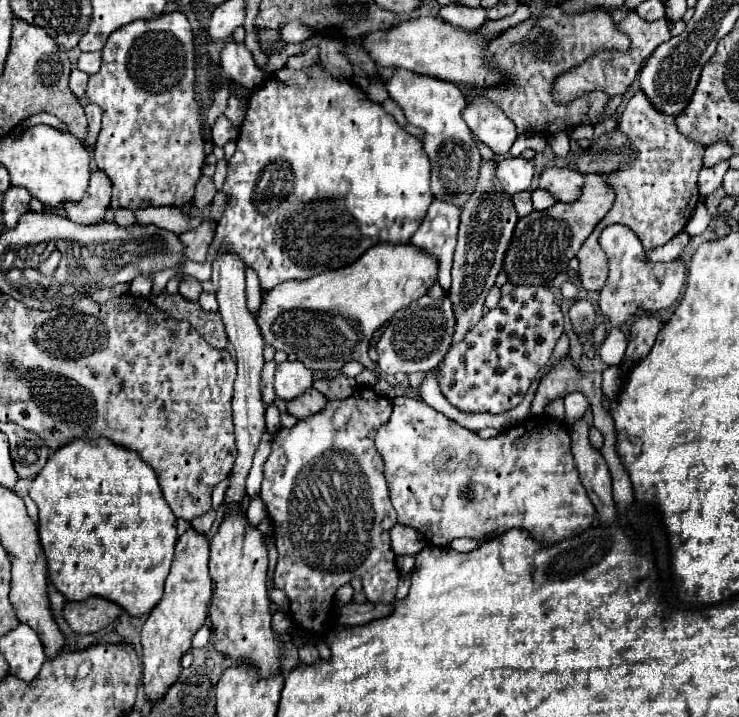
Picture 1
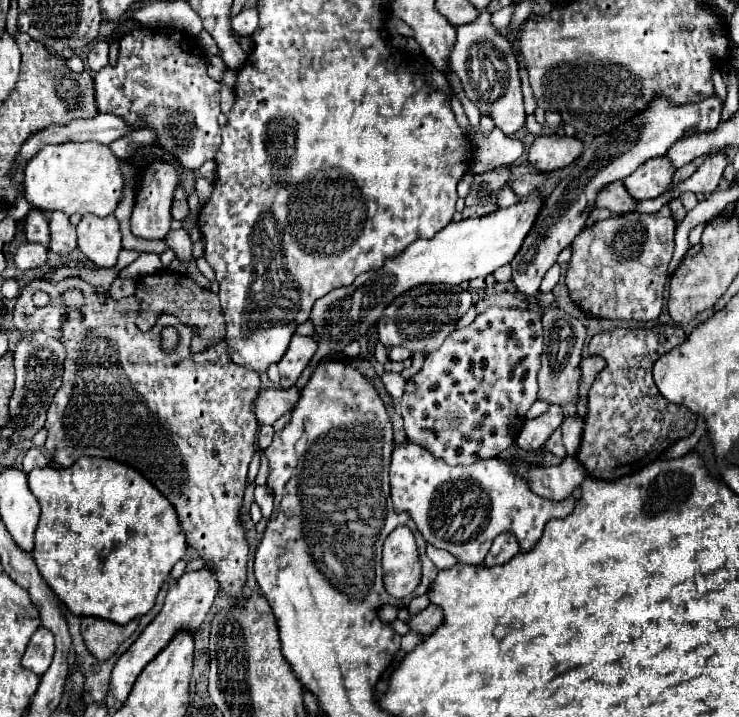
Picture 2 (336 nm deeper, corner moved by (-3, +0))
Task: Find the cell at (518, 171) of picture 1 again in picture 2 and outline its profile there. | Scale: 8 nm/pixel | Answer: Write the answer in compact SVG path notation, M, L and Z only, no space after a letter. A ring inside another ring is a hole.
M542 135L534 139L528 151L528 161L540 171L564 169L580 157L582 147L584 147L584 141L578 137Z

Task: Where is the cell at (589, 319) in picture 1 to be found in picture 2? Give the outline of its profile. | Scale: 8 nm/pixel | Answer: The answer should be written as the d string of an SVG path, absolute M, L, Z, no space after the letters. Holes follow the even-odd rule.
M546 309L542 313L544 325L544 351L542 365L538 371L538 399L556 405L576 405L578 401L578 379L580 379L580 357L586 341L586 327L572 315L560 309Z

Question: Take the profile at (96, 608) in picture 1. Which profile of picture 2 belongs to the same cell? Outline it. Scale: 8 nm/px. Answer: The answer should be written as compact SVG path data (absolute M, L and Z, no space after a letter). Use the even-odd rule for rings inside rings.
M82 617L82 637L88 651L104 661L110 659L118 647L136 631L138 621L130 621L128 625L116 625L98 617Z

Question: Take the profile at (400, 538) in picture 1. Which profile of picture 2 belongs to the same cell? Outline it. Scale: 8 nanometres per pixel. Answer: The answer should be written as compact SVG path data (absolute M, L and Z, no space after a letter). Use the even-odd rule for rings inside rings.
M432 545L426 547L428 551L428 557L432 559L432 563L438 567L438 569L450 569L458 563L458 559L454 559L454 555L450 555L448 551L442 551L442 549L436 549Z

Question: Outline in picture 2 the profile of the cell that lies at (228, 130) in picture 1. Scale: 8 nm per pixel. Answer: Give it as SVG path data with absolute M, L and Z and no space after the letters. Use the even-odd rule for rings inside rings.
M172 27L164 29L134 29L126 33L120 41L118 61L114 65L102 67L94 75L96 83L96 107L118 115L134 129L152 129L156 133L156 143L186 169L198 169L204 161L214 159L220 147L220 83L210 79L206 71L206 59L198 49L196 41Z

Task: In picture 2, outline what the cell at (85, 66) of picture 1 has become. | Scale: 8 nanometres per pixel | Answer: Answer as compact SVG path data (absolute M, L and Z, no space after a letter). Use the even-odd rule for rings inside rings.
M98 41L98 43L92 47L92 51L88 53L88 59L86 59L90 71L98 73L98 71L108 63L108 49L110 49L110 45L108 45L106 41Z

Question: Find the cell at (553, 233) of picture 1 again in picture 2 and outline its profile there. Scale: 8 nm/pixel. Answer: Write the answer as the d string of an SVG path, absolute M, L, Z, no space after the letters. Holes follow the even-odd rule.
M666 157L650 159L650 161L642 163L632 175L628 175L624 179L624 185L634 199L640 199L640 201L652 199L670 189L674 171L676 169L670 163L670 159L666 159Z

